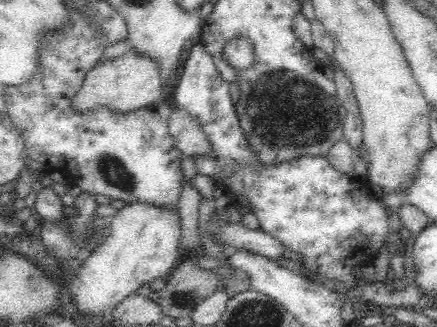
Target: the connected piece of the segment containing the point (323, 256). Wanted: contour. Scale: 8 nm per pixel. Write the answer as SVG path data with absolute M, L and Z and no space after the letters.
M196 41L192 46L180 83L173 94L175 103L188 110L193 119L200 123L202 132L209 141L211 154L208 152L207 156L193 156L197 173L212 176L219 185L229 189L232 198L242 195L250 201L252 212L259 221L259 228L275 237L286 250L300 253L302 260L299 263L315 277L314 281L337 291L344 300L346 293L354 287L368 284L366 280L354 276L354 269L364 269L366 265L373 263L384 247L388 249L390 257L396 253L404 255L405 241L399 234L403 225L398 209L390 210L382 200L372 194L365 179L336 170L324 156L302 156L267 166L260 164L258 154L248 146L248 139L238 121L236 105L232 104L228 92L228 83L216 70L213 57L204 49L201 41Z

